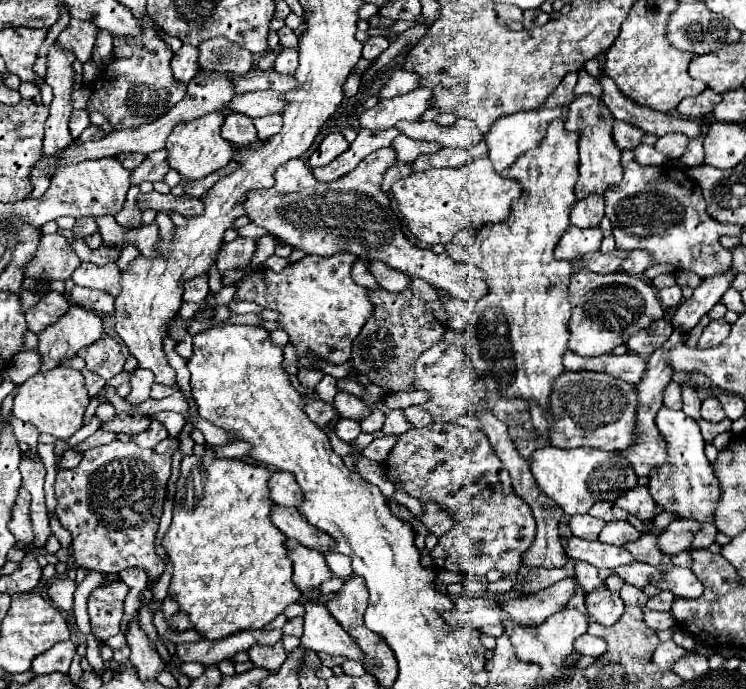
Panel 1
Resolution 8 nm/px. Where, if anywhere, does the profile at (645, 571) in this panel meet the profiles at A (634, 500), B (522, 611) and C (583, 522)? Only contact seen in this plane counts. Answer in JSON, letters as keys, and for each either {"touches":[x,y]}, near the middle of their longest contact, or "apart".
{"A":"apart","B":"apart","C":"apart"}

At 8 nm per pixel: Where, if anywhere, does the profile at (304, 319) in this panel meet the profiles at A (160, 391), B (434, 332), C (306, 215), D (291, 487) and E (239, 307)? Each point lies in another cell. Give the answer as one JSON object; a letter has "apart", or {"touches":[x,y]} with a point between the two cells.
{"A":"apart","B":{"touches":[364,324]},"C":{"touches":[332,255]},"D":"apart","E":{"touches":[251,300]}}

